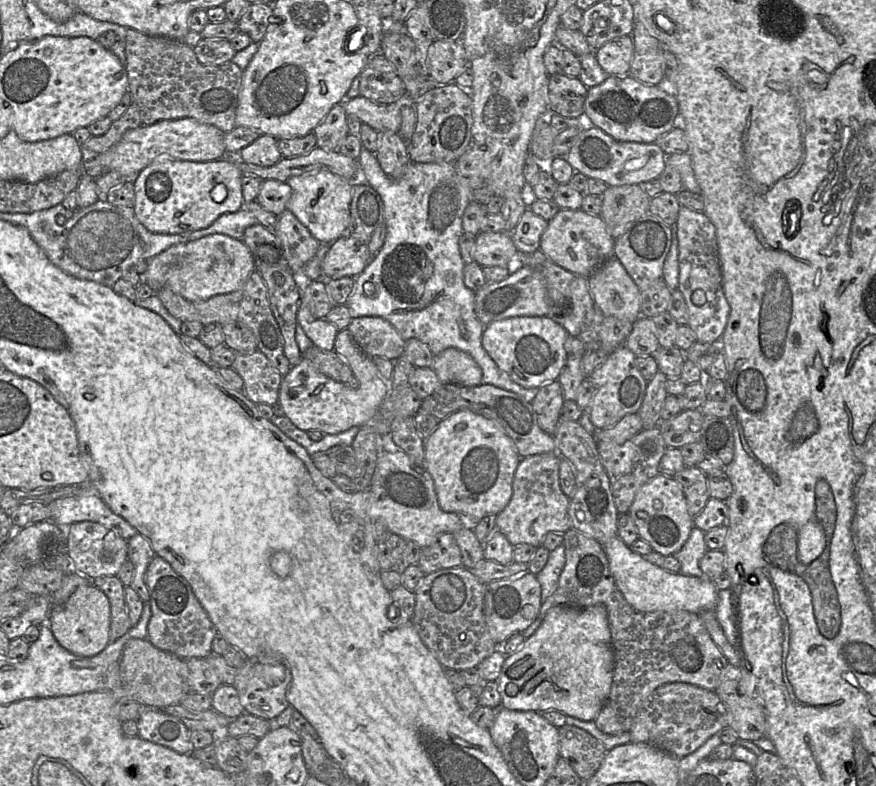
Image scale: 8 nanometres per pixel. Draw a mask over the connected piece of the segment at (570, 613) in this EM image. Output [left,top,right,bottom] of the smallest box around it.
[499,607,614,721]

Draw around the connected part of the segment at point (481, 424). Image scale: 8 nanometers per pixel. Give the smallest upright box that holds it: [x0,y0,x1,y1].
[424,410,521,521]

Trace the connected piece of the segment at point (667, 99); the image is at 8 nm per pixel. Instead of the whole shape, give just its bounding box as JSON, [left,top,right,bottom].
[584,75,680,143]

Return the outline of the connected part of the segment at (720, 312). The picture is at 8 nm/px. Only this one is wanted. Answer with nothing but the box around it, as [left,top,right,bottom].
[676,205,730,344]

